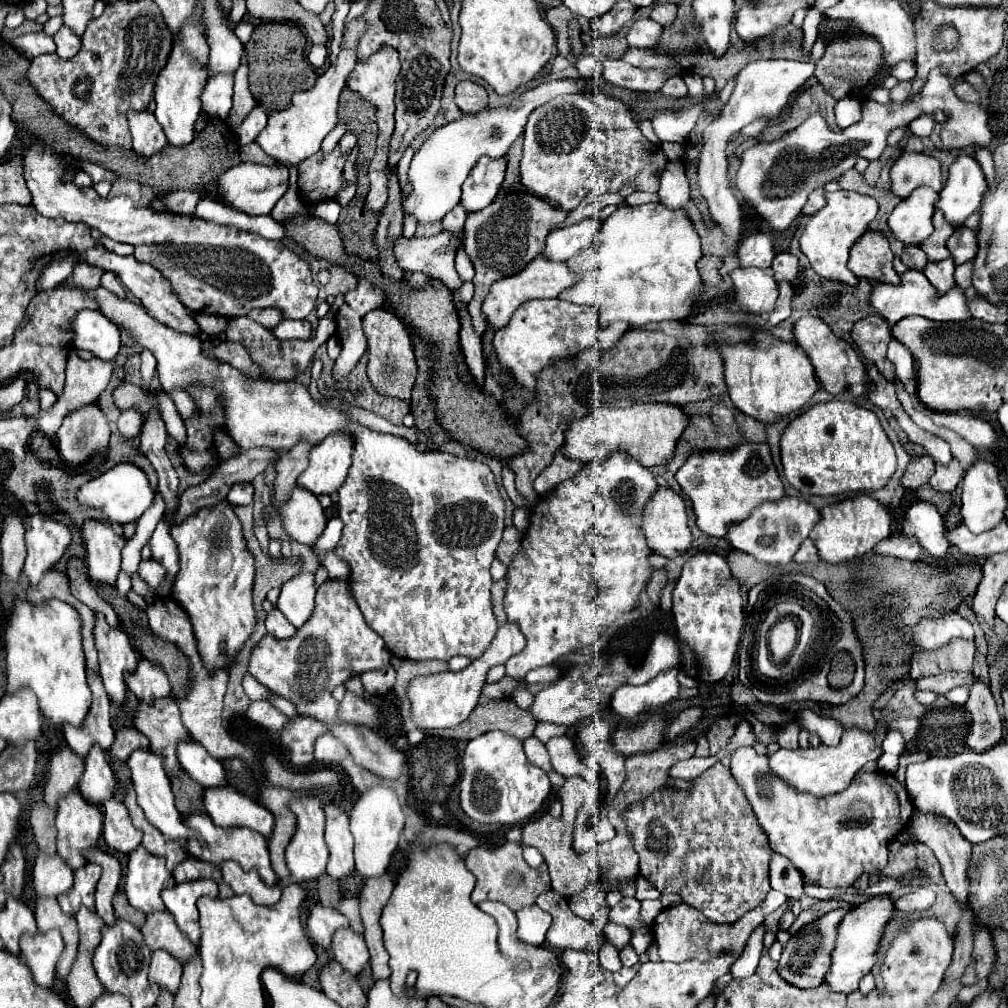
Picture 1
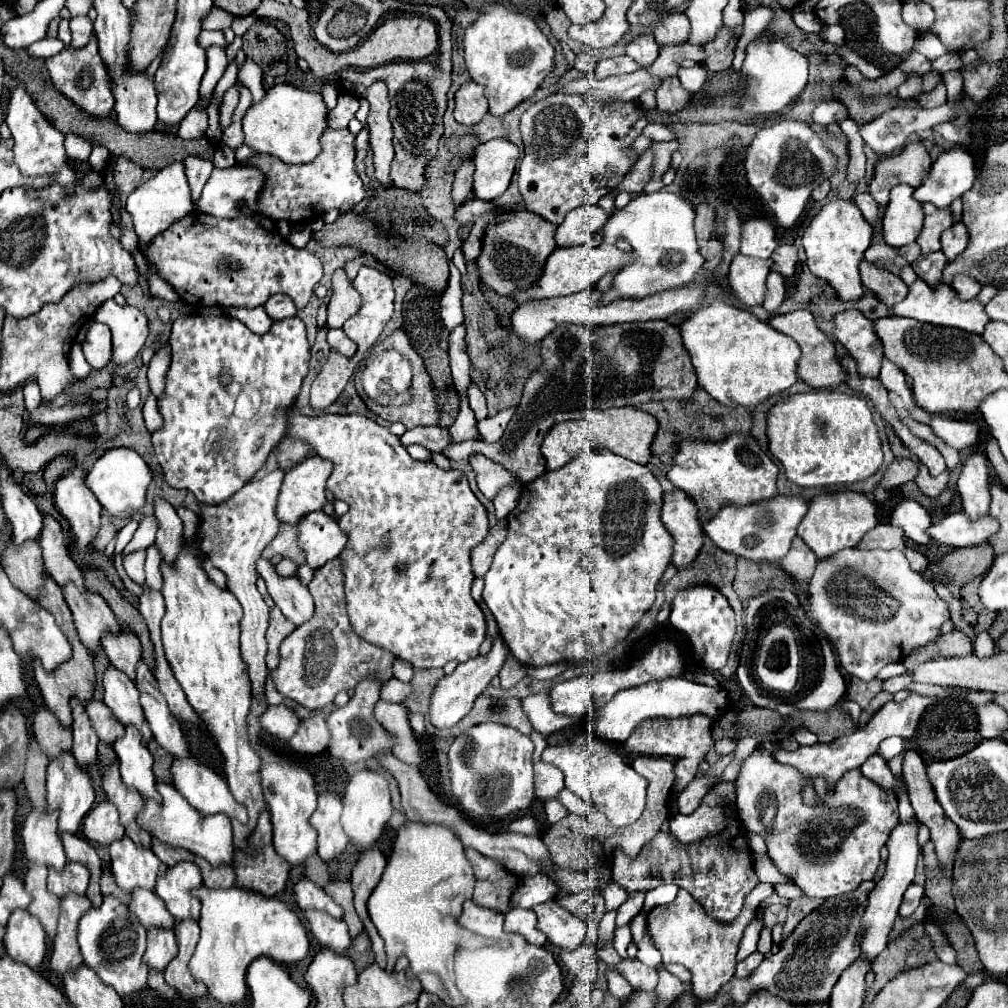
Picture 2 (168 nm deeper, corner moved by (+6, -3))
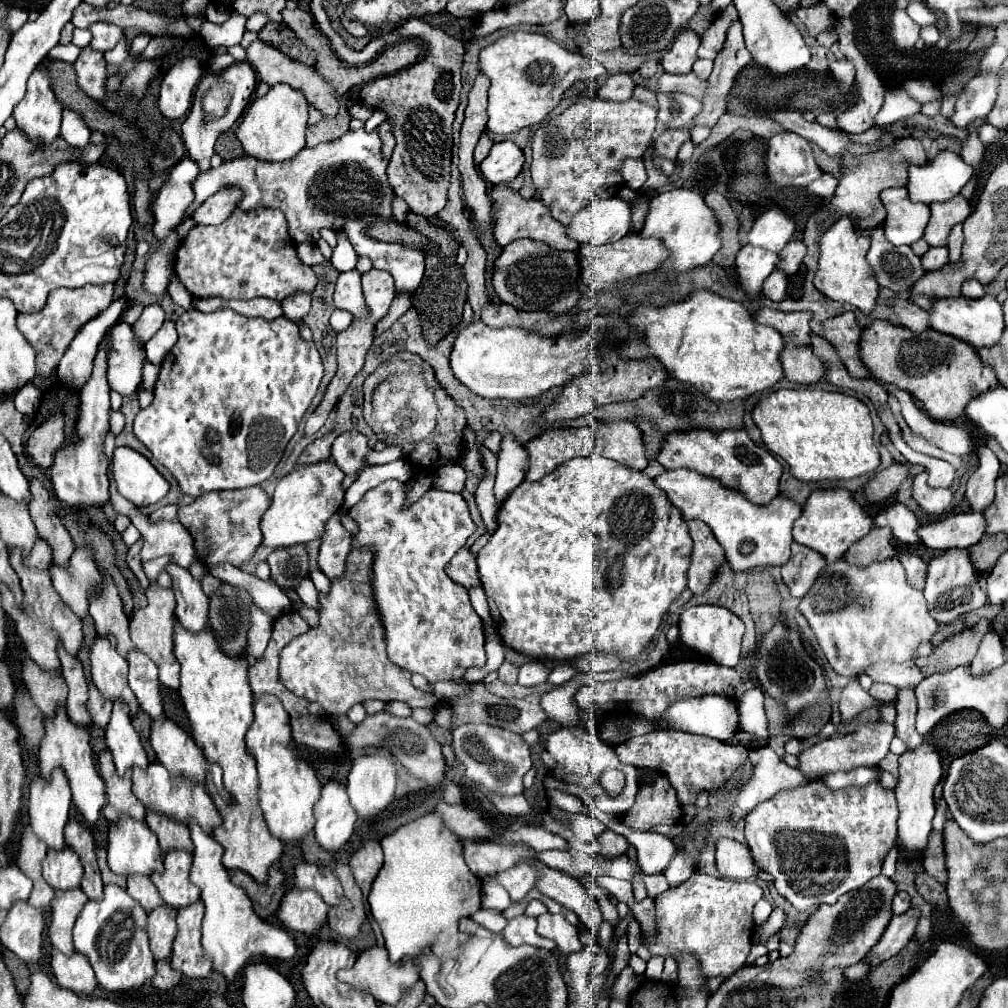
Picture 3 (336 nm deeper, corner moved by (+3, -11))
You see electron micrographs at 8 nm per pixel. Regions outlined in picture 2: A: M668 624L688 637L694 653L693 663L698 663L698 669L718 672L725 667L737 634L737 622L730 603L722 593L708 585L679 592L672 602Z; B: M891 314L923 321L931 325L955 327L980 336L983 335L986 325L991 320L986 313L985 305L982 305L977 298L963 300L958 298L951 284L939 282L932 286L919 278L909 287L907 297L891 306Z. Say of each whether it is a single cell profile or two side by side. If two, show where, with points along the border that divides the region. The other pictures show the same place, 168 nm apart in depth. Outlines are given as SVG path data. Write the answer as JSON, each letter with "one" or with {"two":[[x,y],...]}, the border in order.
{"A":"one","B":"one"}

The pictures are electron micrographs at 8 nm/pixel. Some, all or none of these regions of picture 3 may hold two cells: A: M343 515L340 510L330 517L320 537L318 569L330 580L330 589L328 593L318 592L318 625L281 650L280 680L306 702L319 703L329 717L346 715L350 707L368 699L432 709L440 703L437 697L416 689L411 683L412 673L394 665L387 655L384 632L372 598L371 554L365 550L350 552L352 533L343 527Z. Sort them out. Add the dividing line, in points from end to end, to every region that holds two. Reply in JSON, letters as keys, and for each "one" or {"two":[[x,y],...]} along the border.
{"A":{"two":[[350,552],[346,557],[343,572],[330,580]]}}

